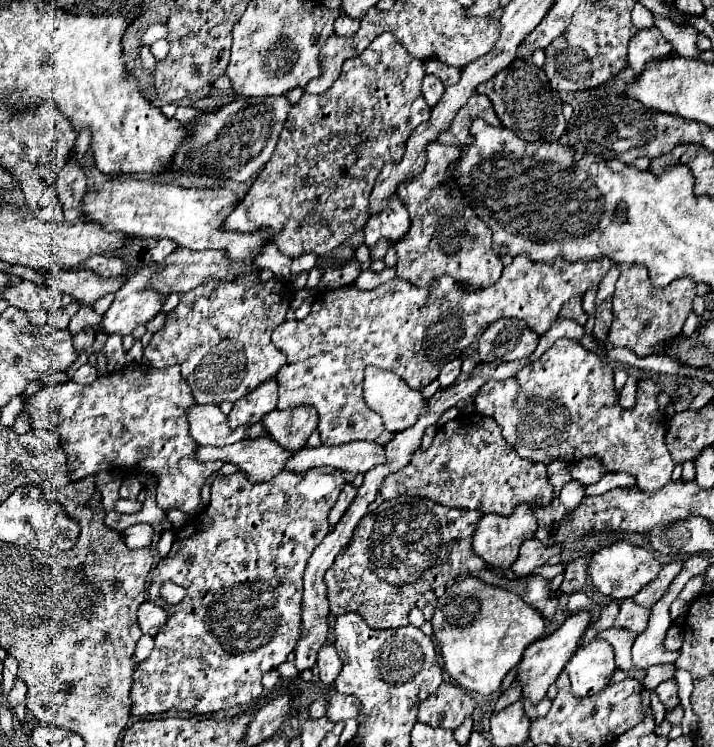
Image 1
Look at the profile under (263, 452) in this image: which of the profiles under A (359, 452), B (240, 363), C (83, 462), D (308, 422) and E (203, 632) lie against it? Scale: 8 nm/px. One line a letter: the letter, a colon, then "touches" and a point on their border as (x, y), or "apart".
A: touches (287, 460)
B: apart
C: touches (207, 461)
D: touches (279, 445)
E: touches (258, 482)

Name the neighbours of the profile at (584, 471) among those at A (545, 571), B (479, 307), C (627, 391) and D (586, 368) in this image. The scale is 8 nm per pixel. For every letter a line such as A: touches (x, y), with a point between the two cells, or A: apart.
A: apart
B: apart
C: apart
D: touches (592, 457)

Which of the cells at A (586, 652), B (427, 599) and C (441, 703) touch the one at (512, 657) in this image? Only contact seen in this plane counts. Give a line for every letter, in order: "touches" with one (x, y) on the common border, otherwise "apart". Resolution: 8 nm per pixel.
A: apart
B: touches (433, 609)
C: touches (461, 686)

